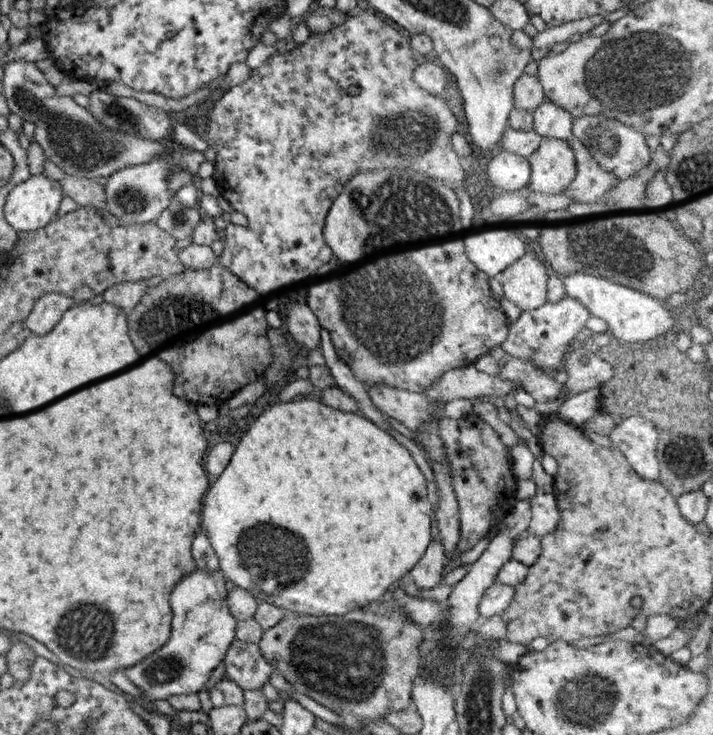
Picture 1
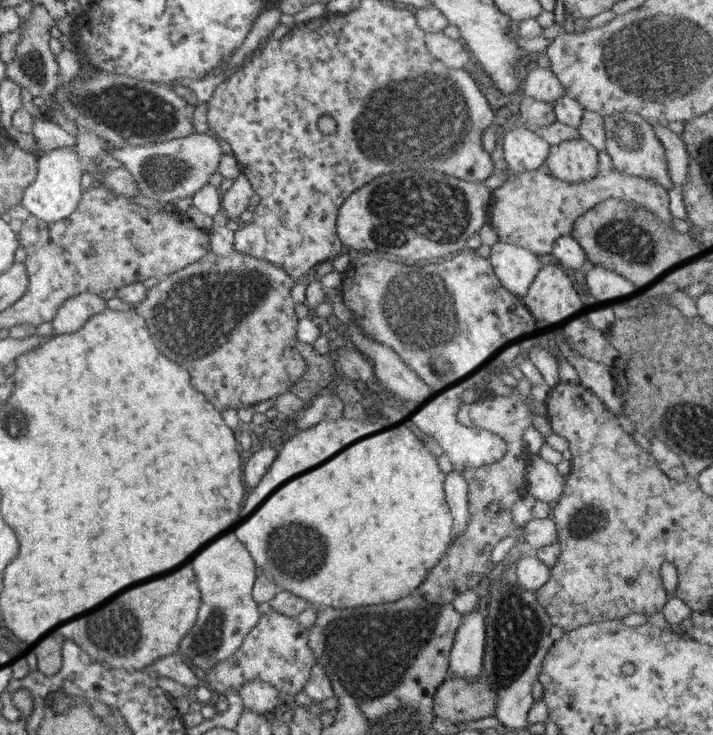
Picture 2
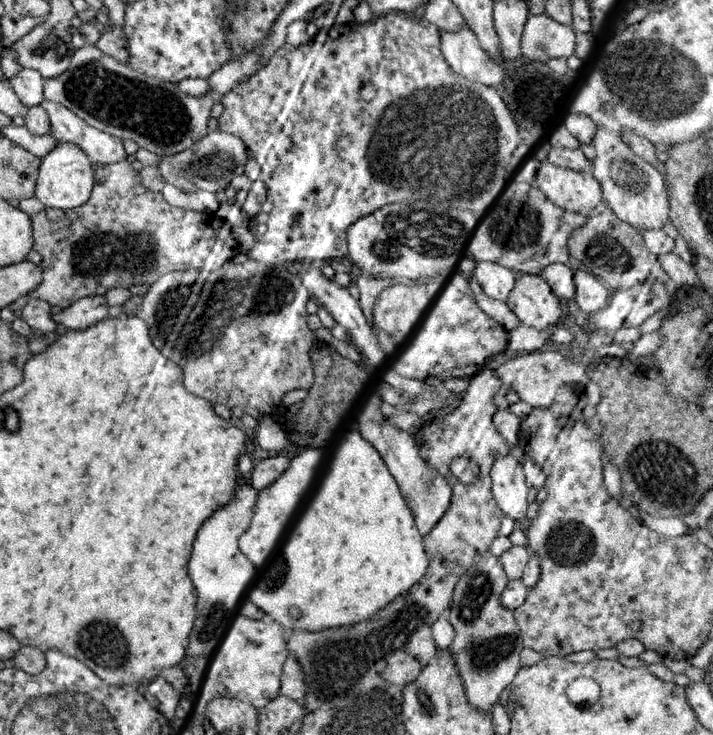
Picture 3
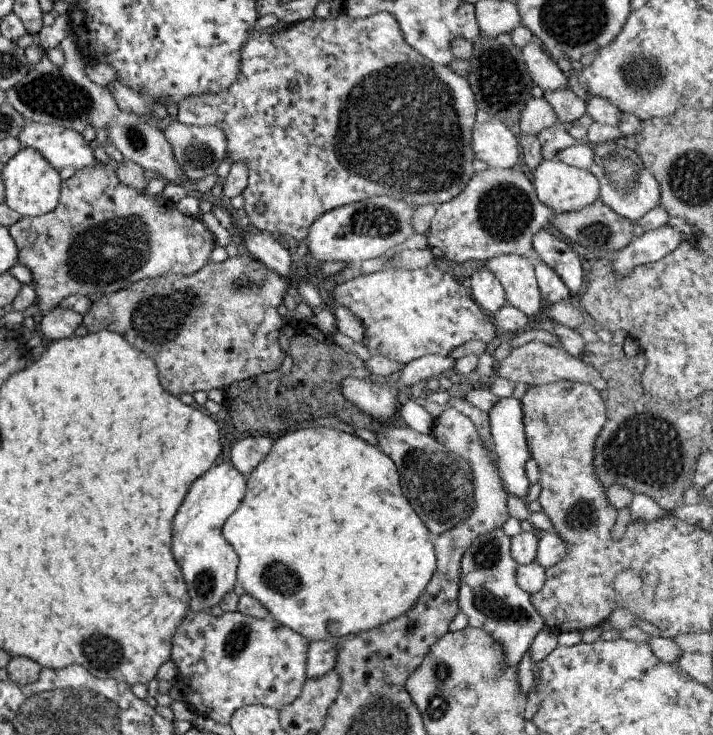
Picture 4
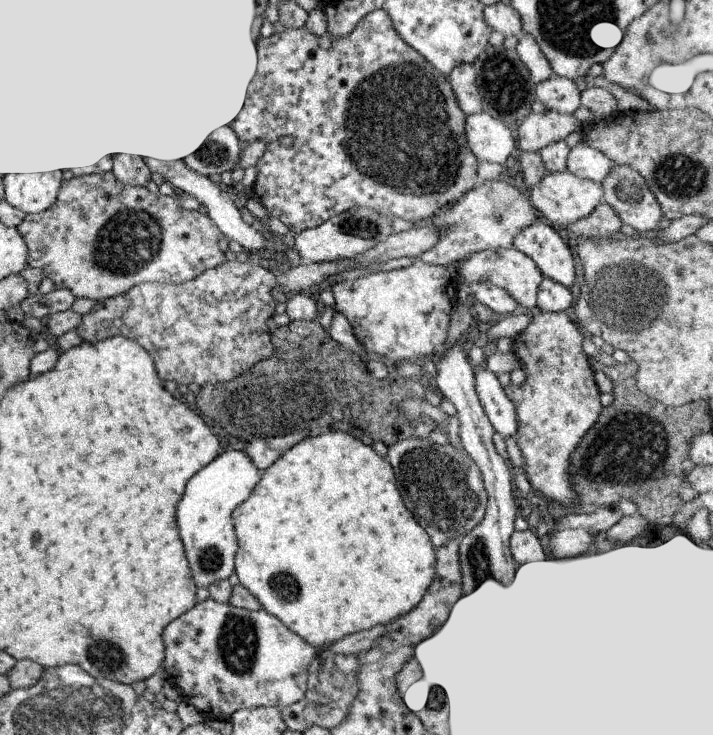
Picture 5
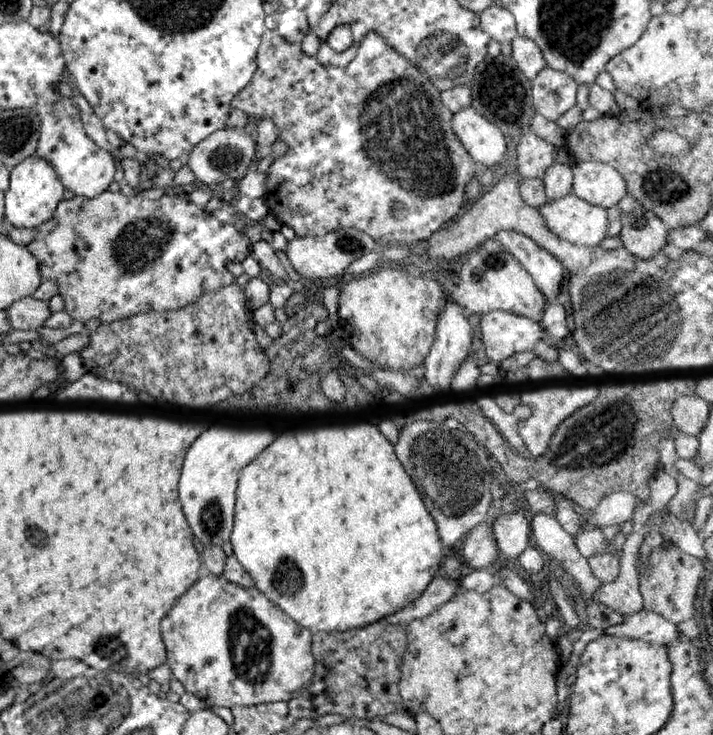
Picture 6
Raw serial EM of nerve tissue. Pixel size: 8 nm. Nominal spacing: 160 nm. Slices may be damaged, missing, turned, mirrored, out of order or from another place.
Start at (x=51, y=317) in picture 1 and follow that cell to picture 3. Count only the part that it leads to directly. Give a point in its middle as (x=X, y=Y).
(x=86, y=312)

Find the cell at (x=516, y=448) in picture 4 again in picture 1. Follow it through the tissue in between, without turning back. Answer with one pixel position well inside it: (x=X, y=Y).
(x=544, y=511)

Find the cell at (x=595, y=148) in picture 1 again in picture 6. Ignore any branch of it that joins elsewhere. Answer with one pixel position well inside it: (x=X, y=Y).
(x=642, y=233)

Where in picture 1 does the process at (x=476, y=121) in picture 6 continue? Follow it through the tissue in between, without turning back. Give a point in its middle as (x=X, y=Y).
(x=507, y=172)

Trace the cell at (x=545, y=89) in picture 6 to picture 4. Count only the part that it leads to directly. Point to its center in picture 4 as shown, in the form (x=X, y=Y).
(x=569, y=107)

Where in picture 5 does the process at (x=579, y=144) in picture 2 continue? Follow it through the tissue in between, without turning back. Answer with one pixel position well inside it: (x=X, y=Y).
(x=561, y=198)

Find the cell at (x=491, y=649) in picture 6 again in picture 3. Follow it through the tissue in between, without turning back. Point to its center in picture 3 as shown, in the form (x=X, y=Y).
(x=437, y=717)

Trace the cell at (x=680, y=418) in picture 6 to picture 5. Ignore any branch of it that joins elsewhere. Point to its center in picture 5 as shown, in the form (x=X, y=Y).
(x=704, y=450)

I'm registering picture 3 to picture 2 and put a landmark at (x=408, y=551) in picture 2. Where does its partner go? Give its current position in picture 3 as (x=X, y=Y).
(x=374, y=567)

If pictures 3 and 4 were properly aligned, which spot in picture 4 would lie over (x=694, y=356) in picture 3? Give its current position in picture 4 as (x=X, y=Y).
(x=685, y=332)

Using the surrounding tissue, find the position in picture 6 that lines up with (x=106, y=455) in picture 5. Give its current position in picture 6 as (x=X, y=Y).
(x=105, y=431)

